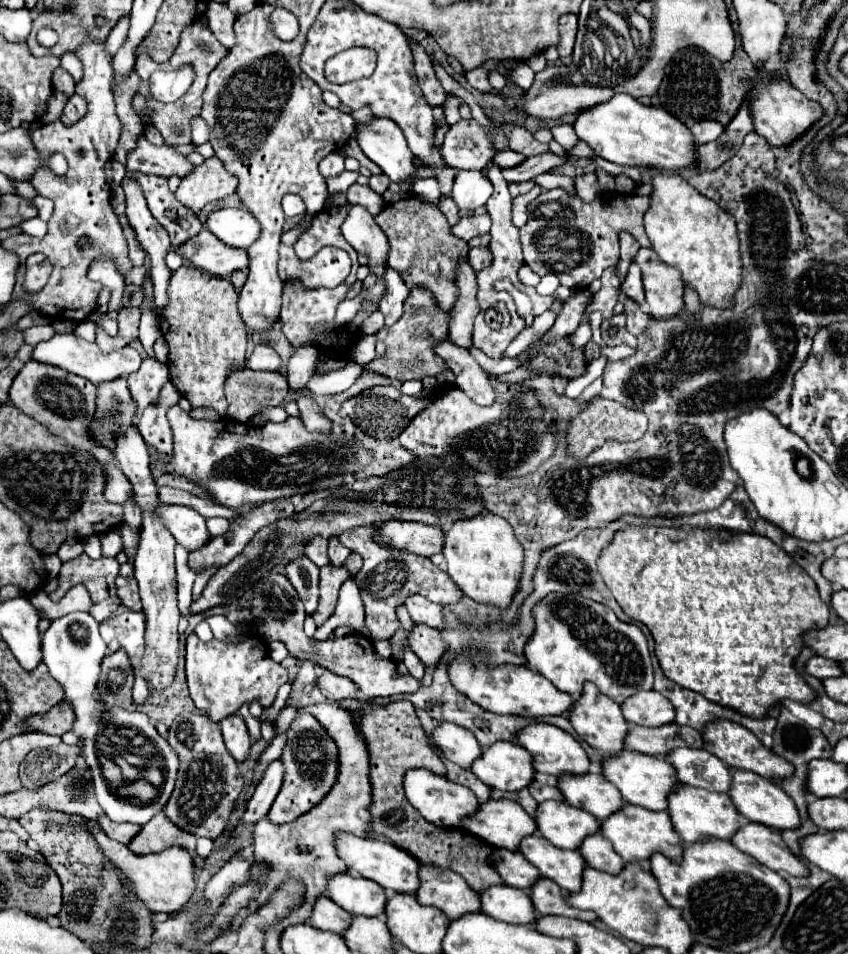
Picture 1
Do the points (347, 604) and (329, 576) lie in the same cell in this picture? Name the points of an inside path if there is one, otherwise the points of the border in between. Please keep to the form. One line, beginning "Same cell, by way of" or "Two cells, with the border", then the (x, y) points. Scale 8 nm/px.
Two cells, with the border (318, 627), (321, 627), (335, 613), (341, 586), (344, 584), (344, 581), (347, 581), (351, 577)

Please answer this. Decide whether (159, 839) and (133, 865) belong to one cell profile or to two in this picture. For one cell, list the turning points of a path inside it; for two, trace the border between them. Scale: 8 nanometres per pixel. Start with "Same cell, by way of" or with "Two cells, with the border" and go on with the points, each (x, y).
Two cells, with the border (128, 846), (132, 853), (139, 856), (161, 853), (161, 850), (169, 849), (170, 847), (182, 847), (182, 849), (189, 851), (194, 859)

